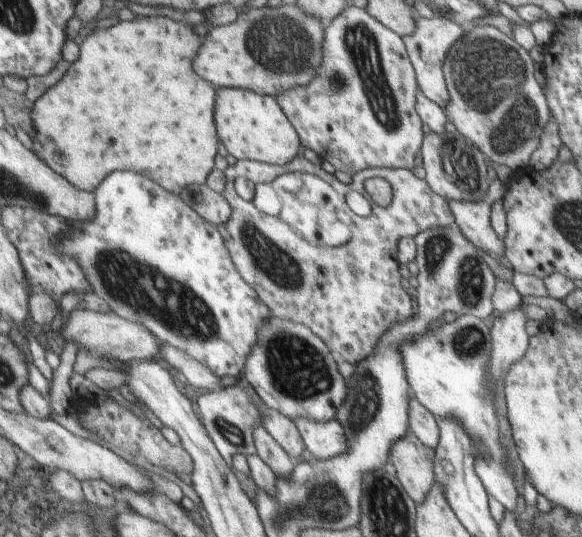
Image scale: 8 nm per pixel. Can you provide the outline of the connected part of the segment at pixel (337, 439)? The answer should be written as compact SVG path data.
M295 417L291 421L297 427L297 431L303 439L303 445L312 458L329 459L329 457L335 457L335 455L341 455L347 451L345 433L343 433L341 425L334 419L309 421L303 417Z

